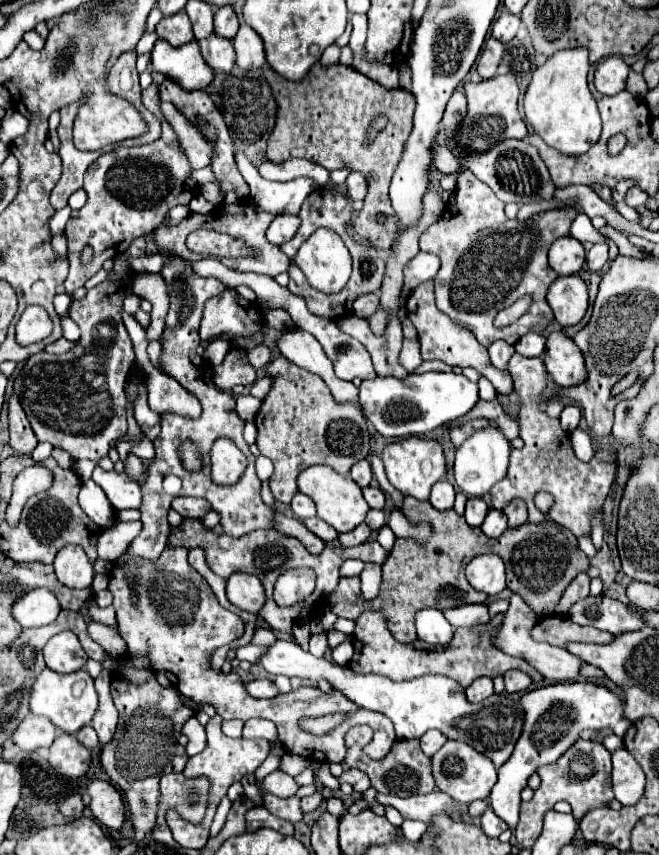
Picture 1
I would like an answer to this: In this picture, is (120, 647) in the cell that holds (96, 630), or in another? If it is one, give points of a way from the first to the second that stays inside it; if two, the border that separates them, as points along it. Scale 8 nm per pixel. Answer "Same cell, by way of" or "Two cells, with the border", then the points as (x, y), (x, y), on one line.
Same cell, by way of (108, 638)

